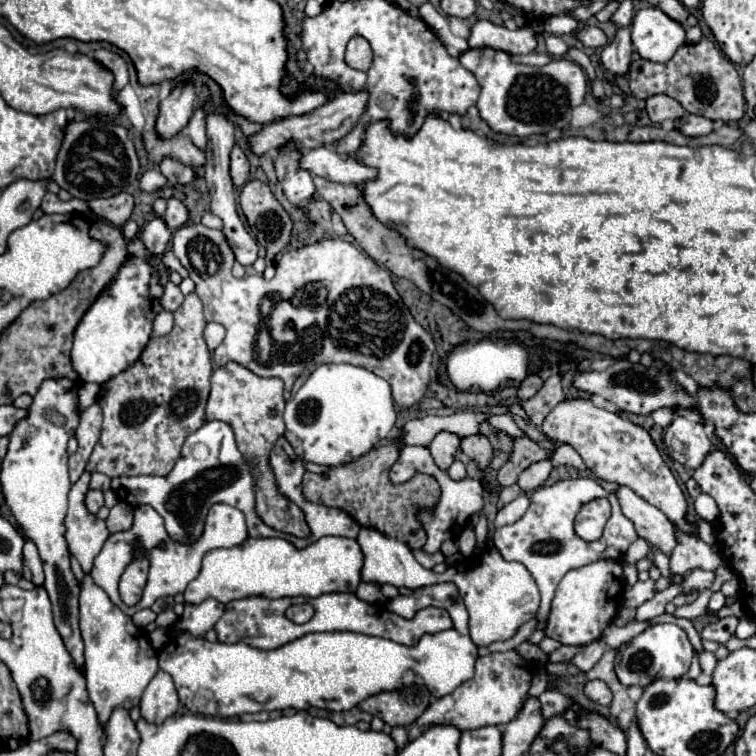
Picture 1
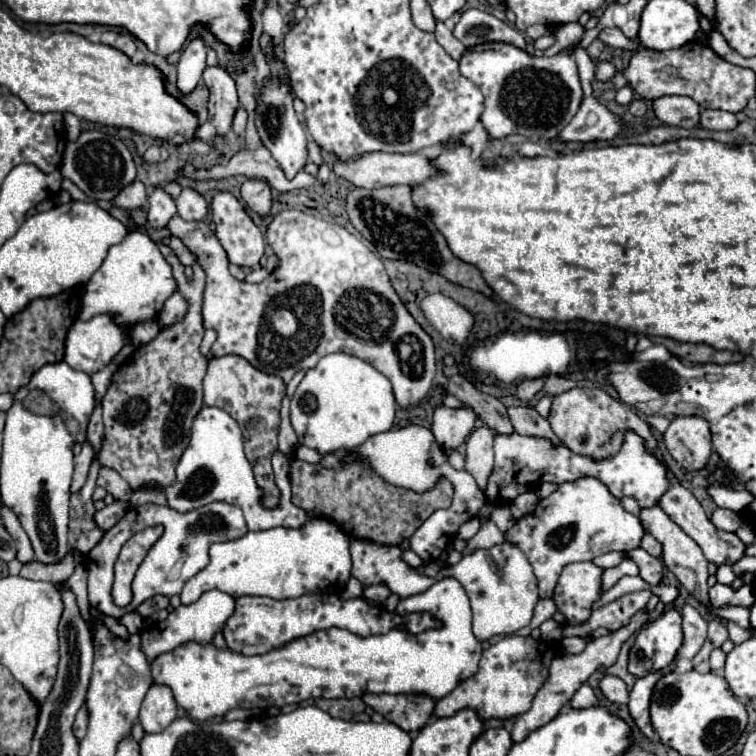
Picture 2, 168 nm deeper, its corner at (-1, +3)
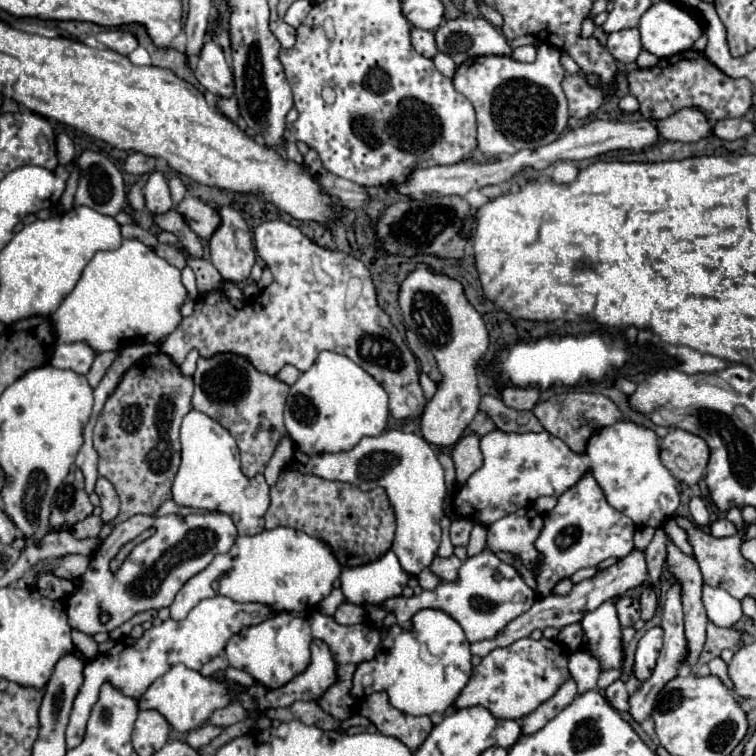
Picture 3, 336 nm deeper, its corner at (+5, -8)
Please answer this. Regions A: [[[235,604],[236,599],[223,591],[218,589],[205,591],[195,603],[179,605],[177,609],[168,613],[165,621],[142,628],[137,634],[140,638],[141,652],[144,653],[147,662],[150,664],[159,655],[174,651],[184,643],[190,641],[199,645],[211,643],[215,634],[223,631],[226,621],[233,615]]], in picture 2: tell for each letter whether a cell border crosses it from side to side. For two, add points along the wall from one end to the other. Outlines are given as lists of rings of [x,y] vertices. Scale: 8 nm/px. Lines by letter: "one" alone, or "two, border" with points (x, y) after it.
A: one

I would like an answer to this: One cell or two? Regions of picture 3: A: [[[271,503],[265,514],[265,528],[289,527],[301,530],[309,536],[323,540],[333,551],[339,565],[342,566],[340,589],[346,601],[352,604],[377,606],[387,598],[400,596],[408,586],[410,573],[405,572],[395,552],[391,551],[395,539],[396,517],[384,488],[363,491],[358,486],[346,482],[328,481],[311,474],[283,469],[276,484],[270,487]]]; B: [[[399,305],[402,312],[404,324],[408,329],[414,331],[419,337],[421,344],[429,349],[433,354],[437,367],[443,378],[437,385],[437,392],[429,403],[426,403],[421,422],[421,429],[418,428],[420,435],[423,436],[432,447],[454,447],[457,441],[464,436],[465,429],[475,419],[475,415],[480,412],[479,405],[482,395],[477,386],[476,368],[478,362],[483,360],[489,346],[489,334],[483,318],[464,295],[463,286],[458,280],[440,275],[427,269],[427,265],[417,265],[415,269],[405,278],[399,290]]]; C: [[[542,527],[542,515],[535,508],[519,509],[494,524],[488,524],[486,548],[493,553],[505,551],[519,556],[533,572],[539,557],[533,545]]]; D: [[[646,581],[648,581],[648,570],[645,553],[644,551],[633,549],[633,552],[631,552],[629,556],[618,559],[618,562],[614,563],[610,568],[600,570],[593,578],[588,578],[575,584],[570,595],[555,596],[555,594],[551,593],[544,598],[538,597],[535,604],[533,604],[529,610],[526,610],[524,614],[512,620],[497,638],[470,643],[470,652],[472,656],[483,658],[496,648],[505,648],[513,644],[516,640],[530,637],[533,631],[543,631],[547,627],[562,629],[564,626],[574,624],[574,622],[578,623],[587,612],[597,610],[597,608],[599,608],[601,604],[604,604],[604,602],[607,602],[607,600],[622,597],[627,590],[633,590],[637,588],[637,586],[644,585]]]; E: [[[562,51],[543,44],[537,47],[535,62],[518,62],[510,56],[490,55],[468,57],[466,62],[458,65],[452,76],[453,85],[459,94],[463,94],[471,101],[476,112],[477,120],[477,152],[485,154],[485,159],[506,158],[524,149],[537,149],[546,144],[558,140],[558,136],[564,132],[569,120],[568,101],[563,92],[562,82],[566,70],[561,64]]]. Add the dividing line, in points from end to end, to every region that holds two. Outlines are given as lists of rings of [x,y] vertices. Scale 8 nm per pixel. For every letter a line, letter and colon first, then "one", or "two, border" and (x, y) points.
A: two, border (390, 551), (388, 550), (377, 559), (368, 563), (355, 567), (342, 567)
B: one
C: one
D: one
E: one

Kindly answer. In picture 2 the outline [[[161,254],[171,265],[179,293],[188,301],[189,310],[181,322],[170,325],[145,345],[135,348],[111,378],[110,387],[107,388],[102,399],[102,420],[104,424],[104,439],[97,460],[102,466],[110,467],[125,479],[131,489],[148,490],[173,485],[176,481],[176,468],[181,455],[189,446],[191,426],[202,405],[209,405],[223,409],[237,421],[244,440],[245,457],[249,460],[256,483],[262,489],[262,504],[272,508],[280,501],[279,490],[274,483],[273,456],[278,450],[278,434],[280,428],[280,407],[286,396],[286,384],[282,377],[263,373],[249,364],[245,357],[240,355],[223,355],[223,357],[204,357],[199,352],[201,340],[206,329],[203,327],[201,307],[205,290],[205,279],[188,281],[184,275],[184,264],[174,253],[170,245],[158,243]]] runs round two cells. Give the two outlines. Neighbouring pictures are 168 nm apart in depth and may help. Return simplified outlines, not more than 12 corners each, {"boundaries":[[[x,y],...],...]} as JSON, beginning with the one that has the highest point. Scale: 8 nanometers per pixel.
{"boundaries":[[[158,243],[189,310],[135,348],[102,399],[97,460],[173,485],[204,405],[205,279]],[[210,356],[204,405],[240,425],[262,504],[277,506],[282,377]]]}

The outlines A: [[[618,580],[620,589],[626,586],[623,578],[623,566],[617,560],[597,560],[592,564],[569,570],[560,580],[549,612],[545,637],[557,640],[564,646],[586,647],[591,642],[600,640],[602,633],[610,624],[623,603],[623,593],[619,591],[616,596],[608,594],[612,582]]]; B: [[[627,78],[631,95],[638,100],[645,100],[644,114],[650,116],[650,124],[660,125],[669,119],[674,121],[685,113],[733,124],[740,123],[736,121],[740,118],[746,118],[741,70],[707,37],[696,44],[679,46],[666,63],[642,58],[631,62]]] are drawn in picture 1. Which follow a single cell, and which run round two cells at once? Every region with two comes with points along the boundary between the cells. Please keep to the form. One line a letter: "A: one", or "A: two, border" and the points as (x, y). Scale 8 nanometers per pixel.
A: one
B: two, border (645, 100), (650, 95), (665, 93), (672, 97), (685, 112)

